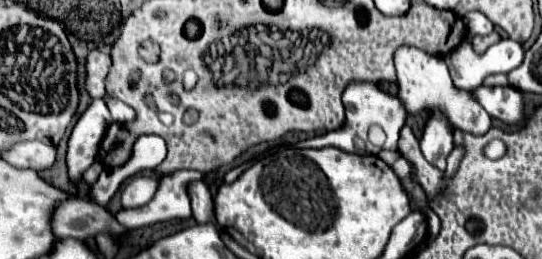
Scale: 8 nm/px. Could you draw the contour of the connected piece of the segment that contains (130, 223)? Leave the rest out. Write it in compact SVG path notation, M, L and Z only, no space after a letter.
M178 170L174 174L162 176L162 184L156 196L146 206L132 210L122 208L120 212L116 212L116 220L130 230L144 228L164 220L176 220L176 218L186 220L192 216L188 200L188 184L200 178L202 174L196 170Z

